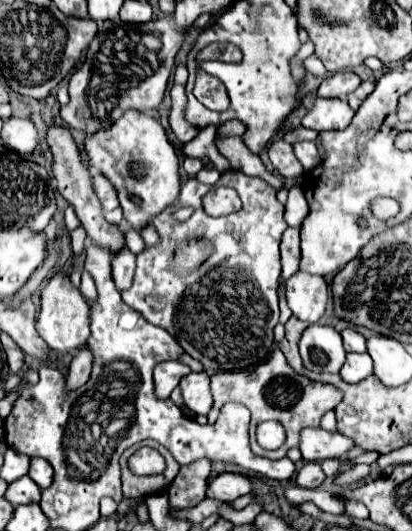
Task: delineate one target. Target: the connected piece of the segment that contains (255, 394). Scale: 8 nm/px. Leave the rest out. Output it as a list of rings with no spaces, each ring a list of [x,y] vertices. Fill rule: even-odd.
[[[276,349],[268,361],[260,363],[260,367],[246,375],[246,373],[238,373],[238,371],[232,371],[232,373],[214,373],[212,375],[212,395],[214,395],[214,405],[212,405],[212,411],[208,413],[208,423],[214,423],[216,417],[218,417],[218,411],[224,403],[228,401],[236,401],[236,403],[242,403],[246,405],[250,411],[252,411],[252,421],[250,421],[250,445],[252,445],[252,451],[260,457],[268,457],[268,459],[282,459],[282,451],[276,449],[276,451],[264,451],[258,443],[256,443],[256,425],[262,423],[262,421],[268,421],[268,419],[274,419],[274,421],[280,421],[286,429],[286,439],[288,443],[282,445],[282,449],[290,449],[290,447],[298,447],[298,437],[300,437],[300,431],[304,427],[318,427],[320,425],[320,419],[326,411],[334,409],[340,399],[342,399],[342,393],[332,387],[332,385],[326,385],[326,383],[318,383],[318,381],[310,381],[308,377],[304,375],[298,375],[292,371],[292,367],[286,363],[284,359],[284,353],[280,349]]]

